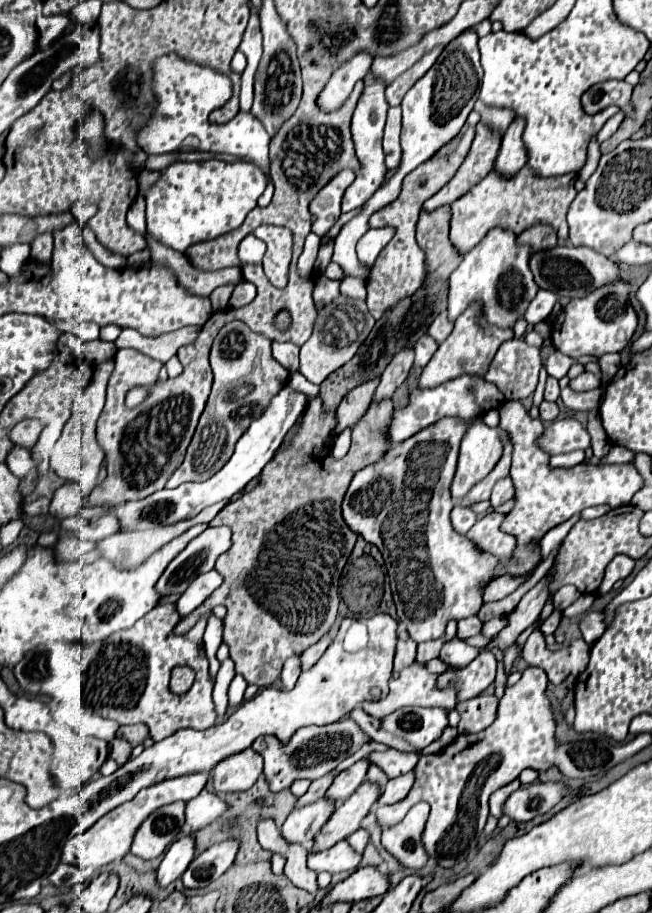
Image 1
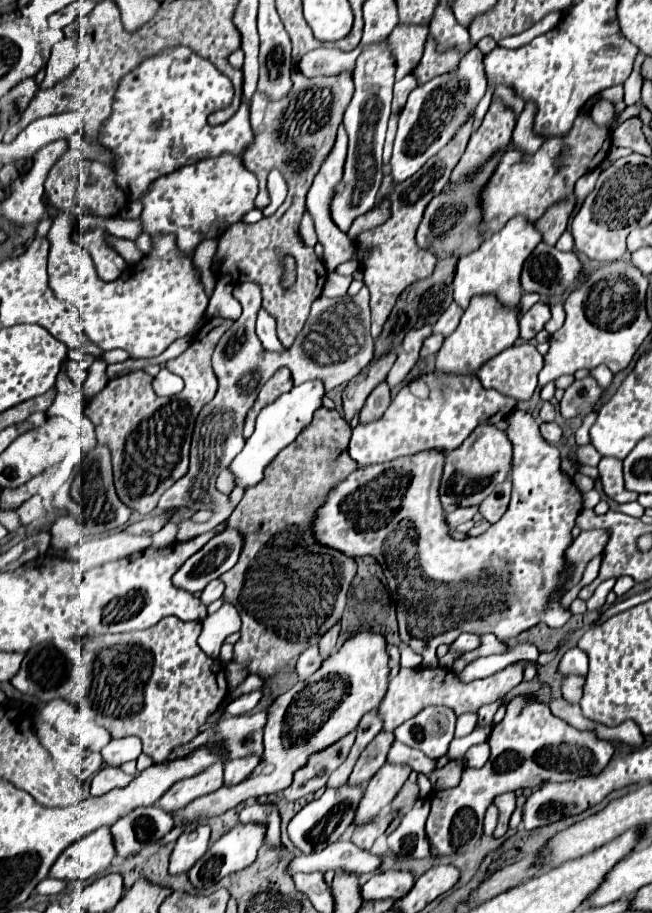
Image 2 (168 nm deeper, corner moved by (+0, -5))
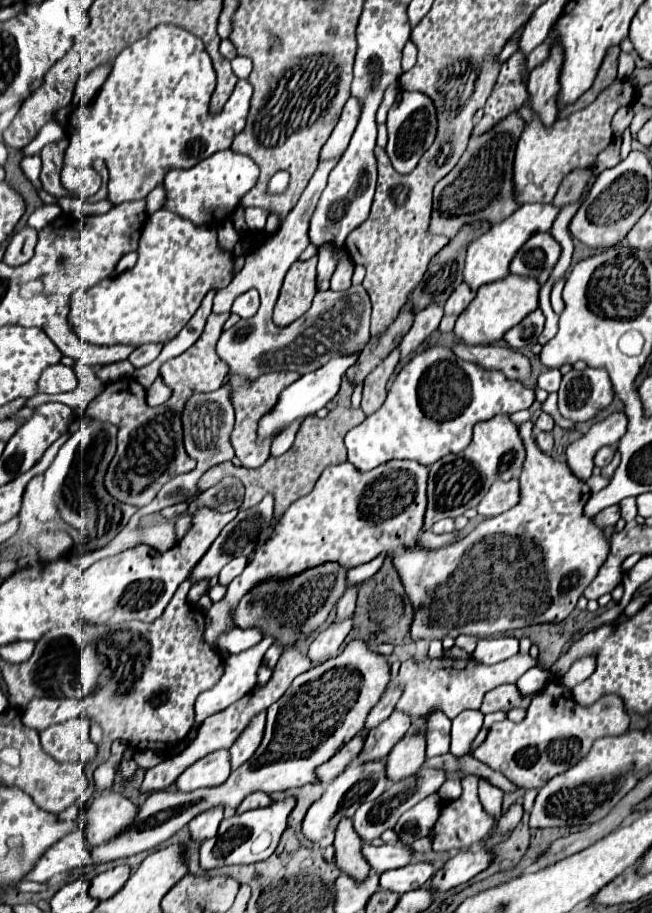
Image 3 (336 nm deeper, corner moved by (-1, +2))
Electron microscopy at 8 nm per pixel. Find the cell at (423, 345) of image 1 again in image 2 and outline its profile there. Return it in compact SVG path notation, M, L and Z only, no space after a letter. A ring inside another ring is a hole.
M432 334L432 336L428 336L428 338L424 340L424 344L422 344L420 358L428 358L428 356L436 354L436 352L440 350L442 342L444 342L444 336L442 336L442 334Z

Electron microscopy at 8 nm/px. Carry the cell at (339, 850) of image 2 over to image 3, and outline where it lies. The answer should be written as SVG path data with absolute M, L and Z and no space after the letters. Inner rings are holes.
M365 845L363 855L367 857L369 865L377 871L377 873L385 873L389 869L397 869L397 867L405 867L411 863L411 849L403 847L403 845L381 845L381 847L373 847L373 845Z

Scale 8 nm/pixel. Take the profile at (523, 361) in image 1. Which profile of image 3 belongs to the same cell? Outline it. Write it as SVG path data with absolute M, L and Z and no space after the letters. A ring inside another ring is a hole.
M453 343L451 349L459 359L477 363L485 369L499 369L509 379L523 381L531 375L529 359L525 355L521 355L519 351L509 349L509 347L495 347L495 345L471 347L471 345L463 345L463 343Z

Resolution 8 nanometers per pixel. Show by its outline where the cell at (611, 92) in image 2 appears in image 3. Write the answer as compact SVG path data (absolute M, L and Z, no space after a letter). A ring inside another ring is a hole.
M621 51L621 55L619 55L619 77L621 79L625 79L625 77L629 77L631 73L633 73L633 69L635 69L635 63L633 63L633 57L629 55L629 53L623 53Z

